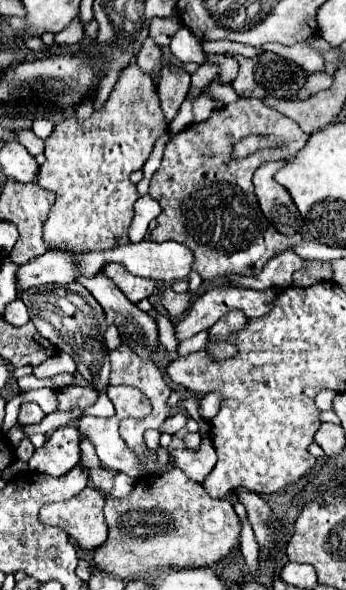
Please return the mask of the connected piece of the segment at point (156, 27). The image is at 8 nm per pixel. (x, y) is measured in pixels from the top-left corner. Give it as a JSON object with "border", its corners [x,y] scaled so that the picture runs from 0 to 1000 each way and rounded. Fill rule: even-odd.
{"border":[[[483,29],[483,32],[442,32],[436,36],[436,63],[460,80],[483,80],[494,63],[523,49],[517,29]]]}

